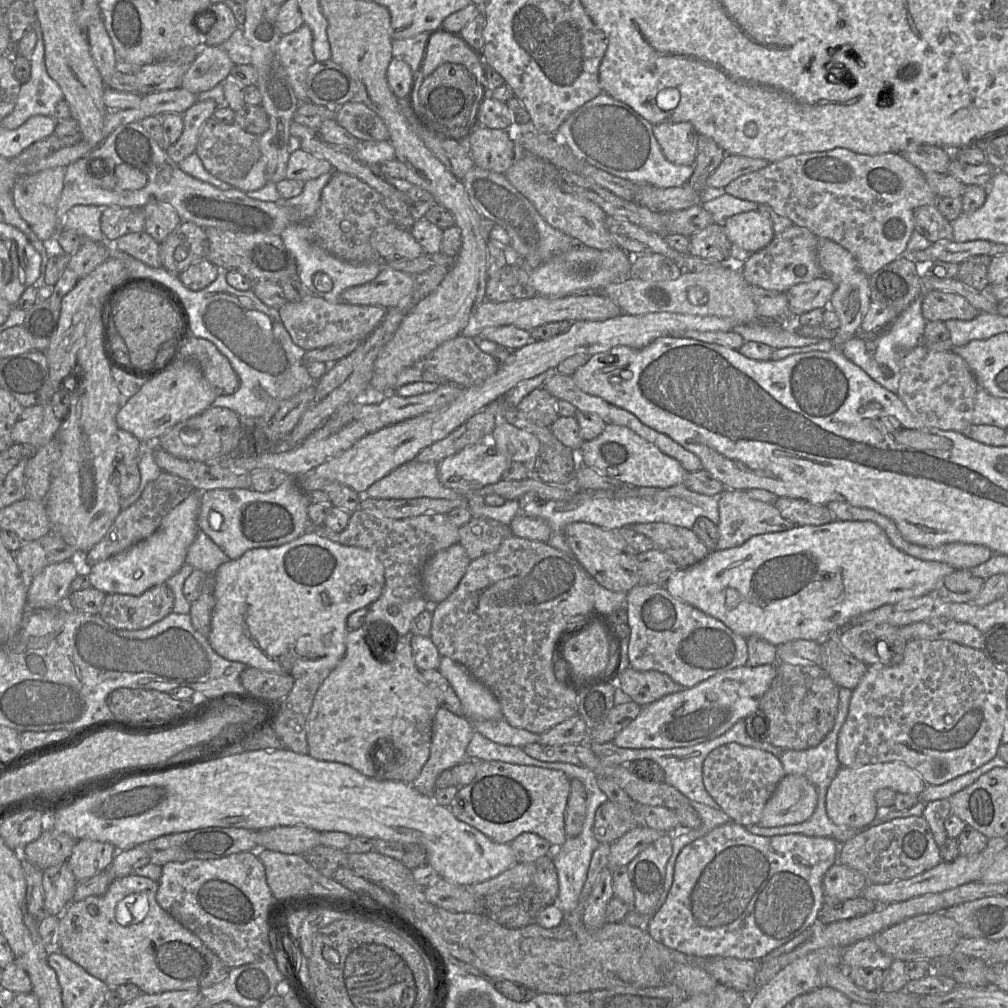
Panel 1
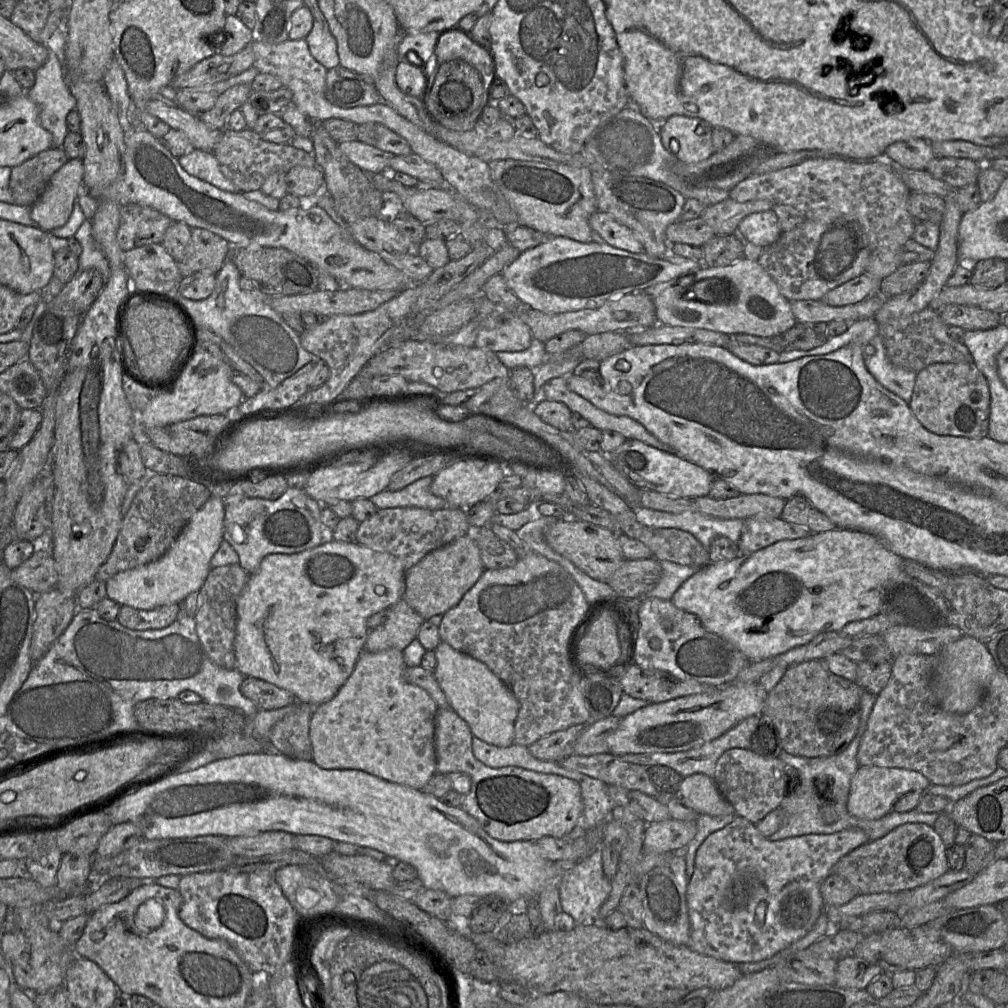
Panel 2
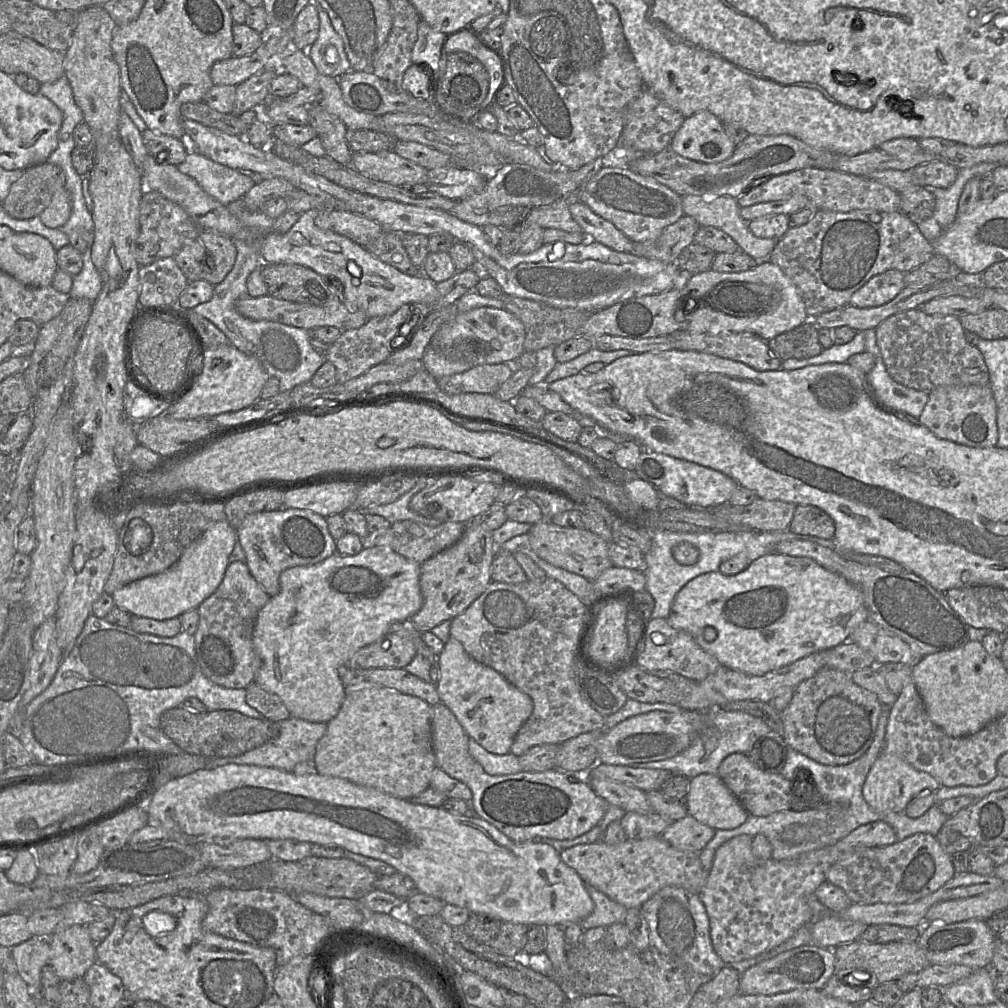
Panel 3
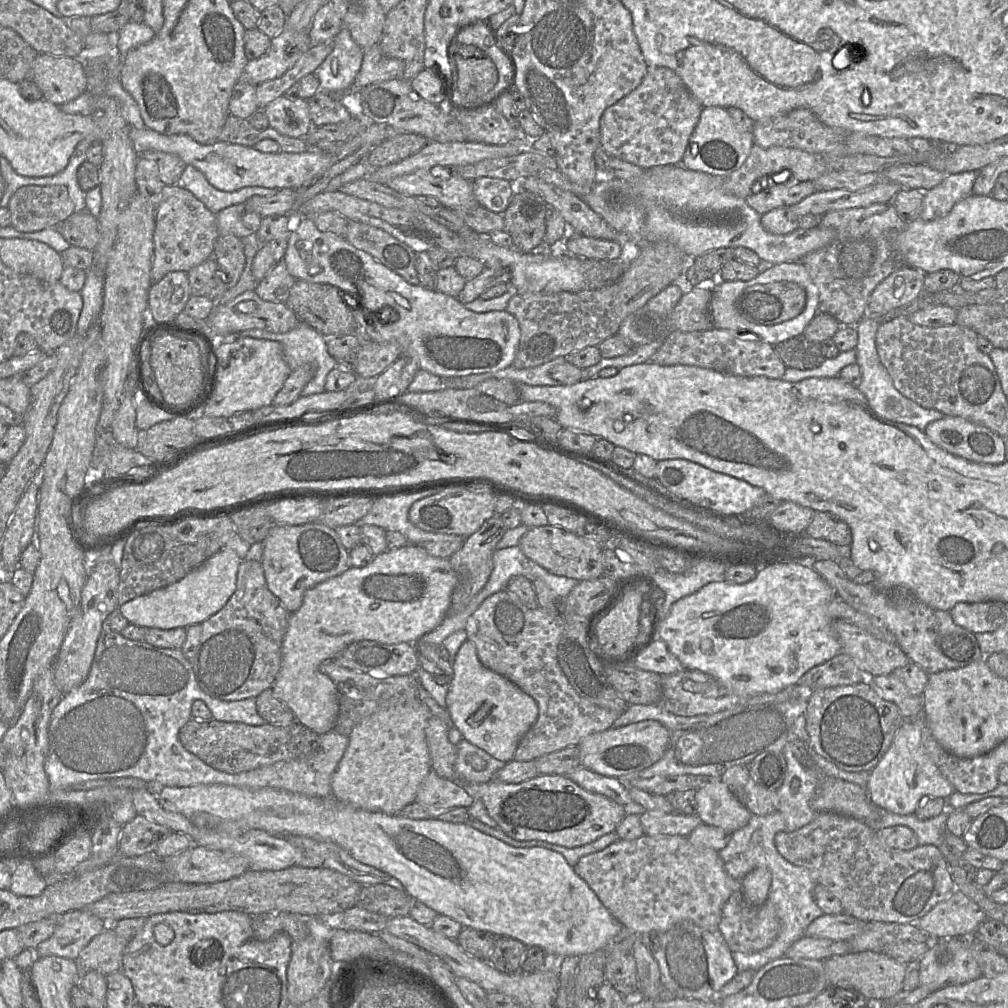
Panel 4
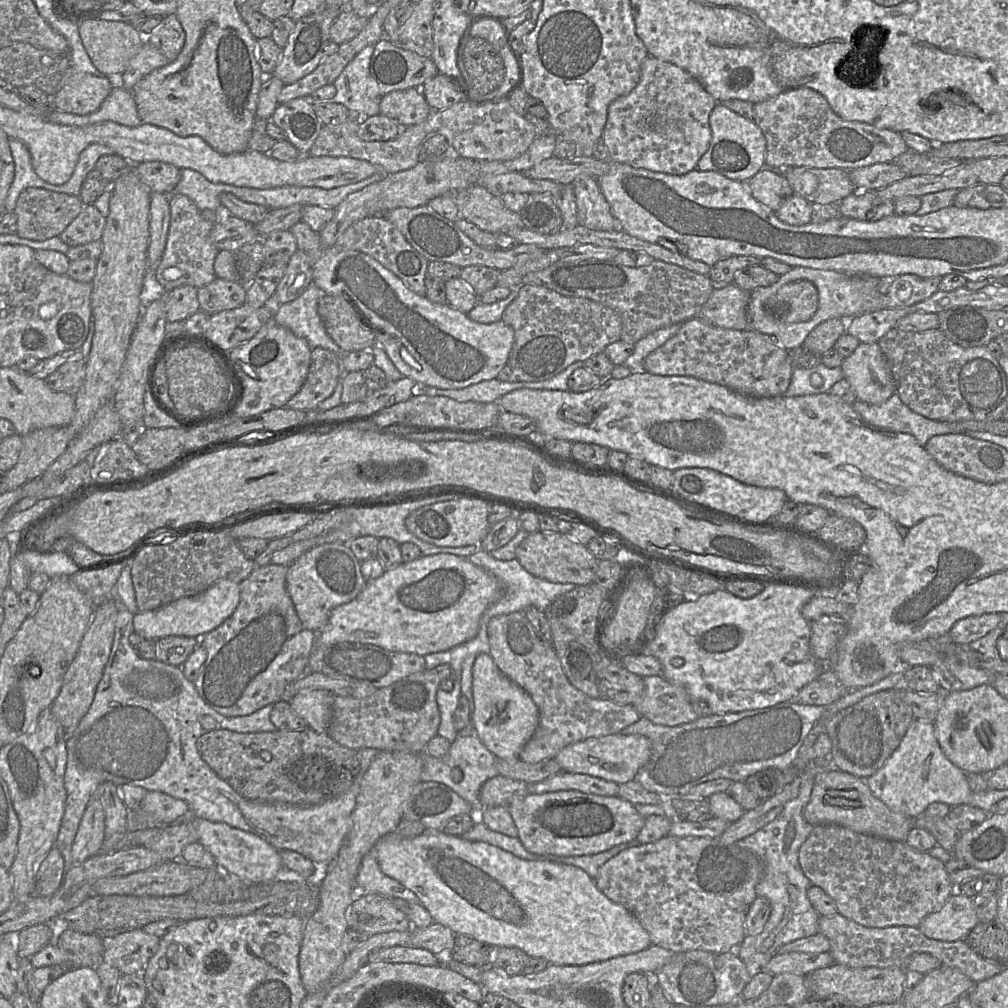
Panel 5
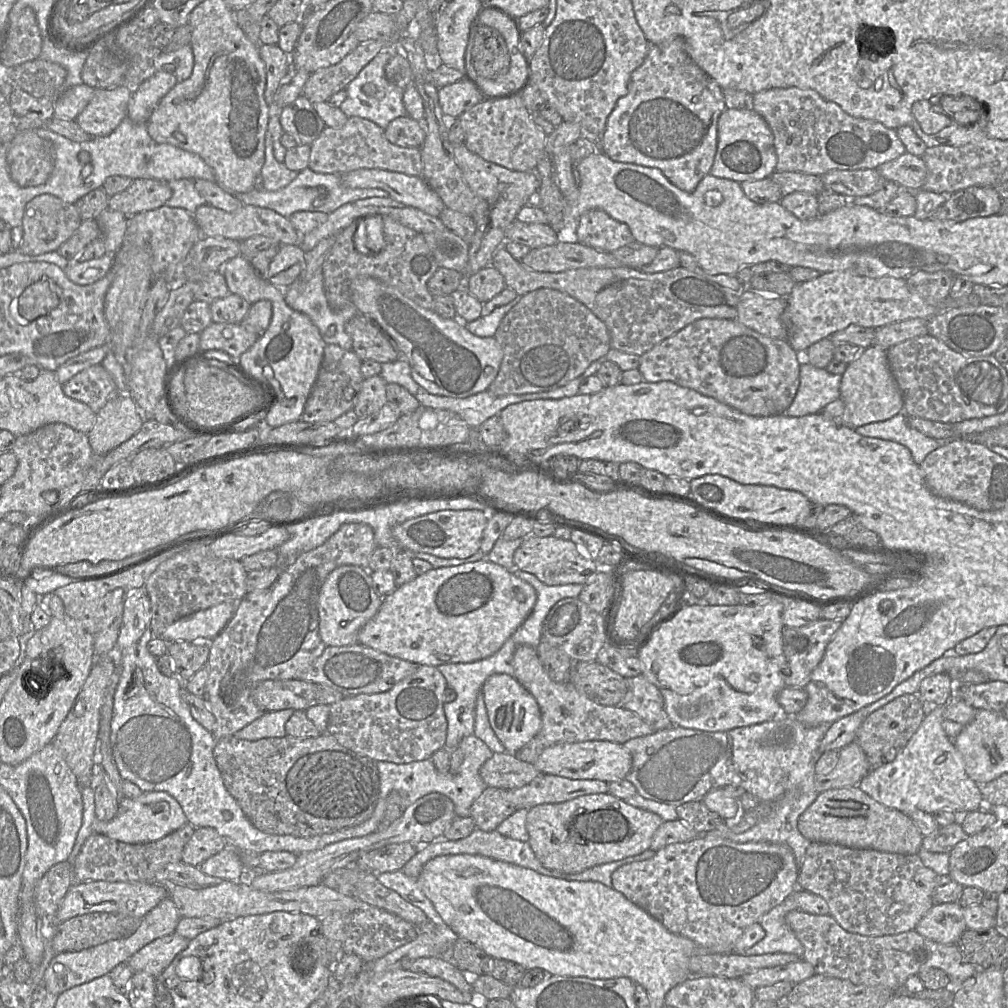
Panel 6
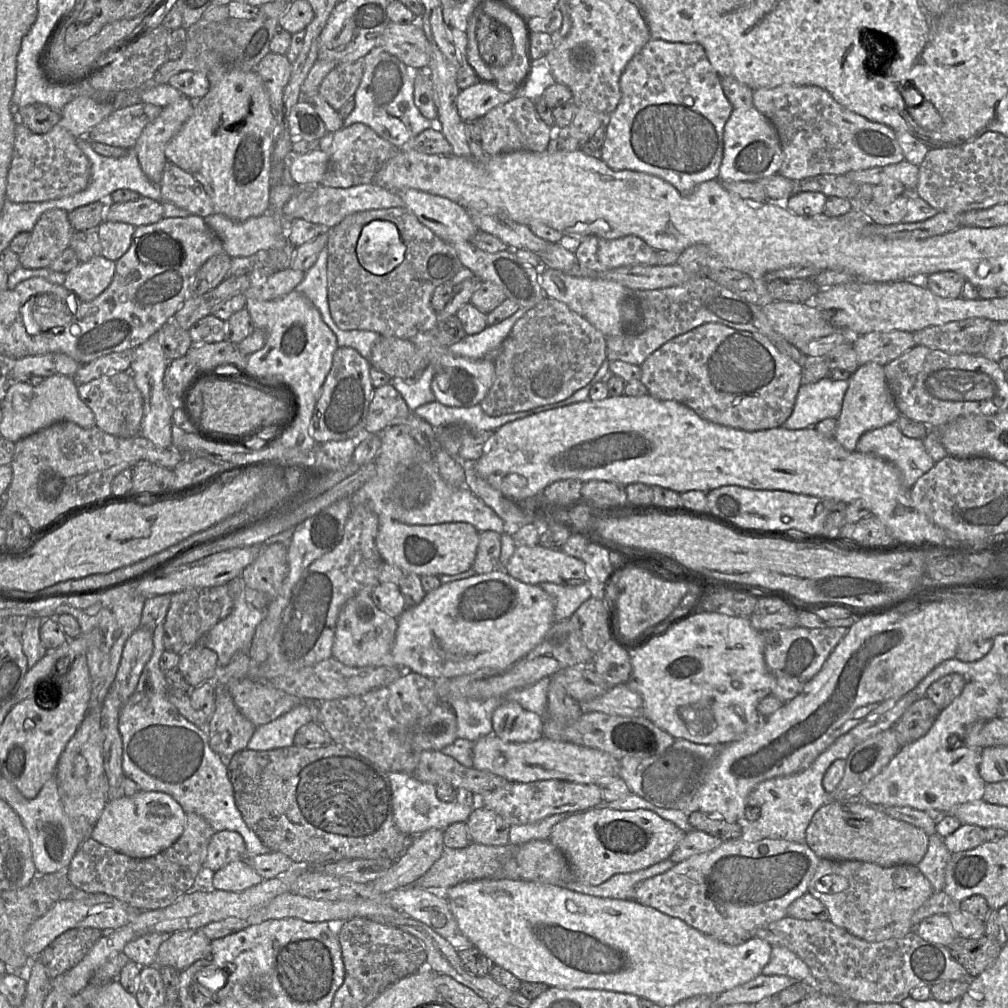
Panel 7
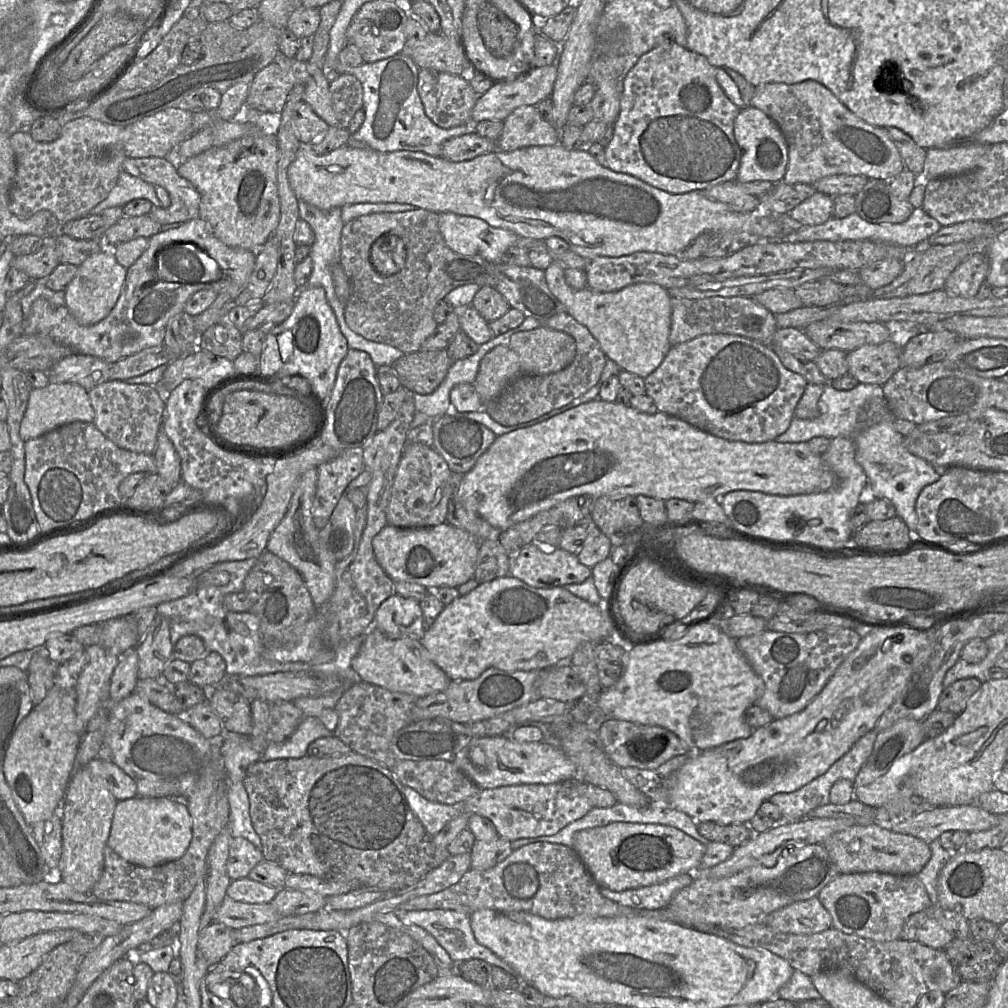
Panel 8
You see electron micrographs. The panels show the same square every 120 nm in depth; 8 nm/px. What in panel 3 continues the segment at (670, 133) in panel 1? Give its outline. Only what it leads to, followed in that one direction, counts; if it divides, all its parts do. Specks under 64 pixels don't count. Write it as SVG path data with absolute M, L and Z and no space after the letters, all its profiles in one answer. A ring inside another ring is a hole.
M703 110L685 118L669 149L690 160L719 163L734 153L736 145L725 133L722 121Z

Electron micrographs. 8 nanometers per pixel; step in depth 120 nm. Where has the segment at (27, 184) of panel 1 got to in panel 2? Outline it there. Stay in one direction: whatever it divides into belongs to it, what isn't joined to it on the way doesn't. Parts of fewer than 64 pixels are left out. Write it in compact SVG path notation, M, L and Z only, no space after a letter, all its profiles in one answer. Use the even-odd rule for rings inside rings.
M69 159L55 172L39 199L29 208L38 228L49 233L69 220L84 180L80 159Z

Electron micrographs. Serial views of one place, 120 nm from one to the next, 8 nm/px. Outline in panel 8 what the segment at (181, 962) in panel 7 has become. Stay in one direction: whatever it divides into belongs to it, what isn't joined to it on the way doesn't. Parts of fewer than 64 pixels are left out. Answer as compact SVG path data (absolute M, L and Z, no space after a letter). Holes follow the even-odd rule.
M211 922L201 933L198 949L209 967L216 966L239 942L234 938L234 929L219 922Z

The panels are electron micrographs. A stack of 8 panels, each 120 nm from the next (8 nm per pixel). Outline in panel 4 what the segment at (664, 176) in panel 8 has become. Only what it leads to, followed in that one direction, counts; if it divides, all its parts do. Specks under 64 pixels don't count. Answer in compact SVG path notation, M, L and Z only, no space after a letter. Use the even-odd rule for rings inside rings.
M649 67L636 89L604 111L600 121L601 146L611 157L644 169L680 165L702 110L675 71Z

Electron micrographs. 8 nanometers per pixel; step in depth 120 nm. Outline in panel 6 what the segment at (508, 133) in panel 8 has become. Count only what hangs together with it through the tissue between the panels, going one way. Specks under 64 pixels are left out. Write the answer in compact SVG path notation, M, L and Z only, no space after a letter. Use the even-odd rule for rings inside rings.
M514 94L498 99L484 99L458 117L464 132L463 144L468 150L488 162L495 163L507 169L517 171L534 171L540 160L544 158L547 135L539 129L525 107L520 94Z

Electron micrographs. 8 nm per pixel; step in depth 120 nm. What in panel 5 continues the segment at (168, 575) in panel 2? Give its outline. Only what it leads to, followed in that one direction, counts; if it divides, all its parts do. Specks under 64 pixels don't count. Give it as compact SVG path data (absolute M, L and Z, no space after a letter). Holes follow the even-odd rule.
M220 579L197 595L181 598L156 610L138 611L133 616L134 632L150 640L169 636L202 638L227 620L237 608L239 601L240 584Z

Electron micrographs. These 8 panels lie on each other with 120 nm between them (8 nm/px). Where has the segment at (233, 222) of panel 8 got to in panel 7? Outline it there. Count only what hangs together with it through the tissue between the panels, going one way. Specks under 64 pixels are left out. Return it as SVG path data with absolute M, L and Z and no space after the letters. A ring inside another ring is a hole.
M214 67L207 73L210 83L208 93L199 100L191 100L193 113L186 121L182 129L174 136L165 147L167 161L178 166L182 170L191 174L200 182L211 198L215 213L224 215L233 221L245 221L252 217L258 217L265 213L270 213L270 187L271 187L271 163L272 153L276 142L276 119L270 106L269 96L259 75L254 71L231 70L224 71L222 68Z

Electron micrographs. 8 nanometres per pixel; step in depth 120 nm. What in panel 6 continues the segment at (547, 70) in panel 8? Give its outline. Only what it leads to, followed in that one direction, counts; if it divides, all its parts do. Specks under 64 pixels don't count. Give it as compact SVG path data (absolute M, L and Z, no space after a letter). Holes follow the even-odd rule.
M464 78L438 90L439 103L444 115L458 120L458 117L485 99L480 89Z

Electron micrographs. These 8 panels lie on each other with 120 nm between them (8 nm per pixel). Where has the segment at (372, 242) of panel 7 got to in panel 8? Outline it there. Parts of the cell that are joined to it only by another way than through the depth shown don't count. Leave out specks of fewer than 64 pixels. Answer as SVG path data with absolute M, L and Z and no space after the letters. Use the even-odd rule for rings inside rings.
M382 235L371 246L370 260L375 270L383 276L399 272L406 260L403 240L396 235Z

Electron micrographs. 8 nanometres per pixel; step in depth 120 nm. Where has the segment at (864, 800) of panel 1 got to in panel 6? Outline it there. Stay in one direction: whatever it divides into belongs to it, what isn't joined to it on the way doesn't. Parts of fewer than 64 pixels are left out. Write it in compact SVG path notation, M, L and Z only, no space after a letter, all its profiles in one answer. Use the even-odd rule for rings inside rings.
M944 706L930 707L930 711L905 748L892 762L871 770L859 783L860 789L884 806L907 814L913 811L924 811L933 815L939 810L950 810L962 816L979 810L984 804L982 793L978 783L967 774L962 755L943 729L943 714Z

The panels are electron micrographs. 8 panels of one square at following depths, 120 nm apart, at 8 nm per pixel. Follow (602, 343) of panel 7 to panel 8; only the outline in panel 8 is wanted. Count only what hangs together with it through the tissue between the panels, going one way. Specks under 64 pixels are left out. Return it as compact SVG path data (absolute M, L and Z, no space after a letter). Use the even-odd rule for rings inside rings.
M563 311L542 322L543 327L570 335L576 343L576 355L566 368L546 375L520 375L513 379L494 400L484 405L484 410L496 422L512 426L538 418L554 409L569 404L592 388L605 367L606 356L591 332Z

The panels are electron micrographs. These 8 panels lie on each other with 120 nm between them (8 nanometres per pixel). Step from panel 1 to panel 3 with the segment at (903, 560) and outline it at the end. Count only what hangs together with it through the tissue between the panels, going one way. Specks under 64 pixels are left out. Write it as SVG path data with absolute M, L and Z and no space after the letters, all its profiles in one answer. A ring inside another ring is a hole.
M771 553L752 561L742 572L727 576L720 571L701 574L690 580L675 596L671 606L668 623L676 630L689 633L698 645L706 652L717 658L722 666L743 672L747 675L761 676L772 670L791 664L815 652L832 649L849 639L853 631L863 622L868 620L868 611L863 595L858 587L851 584L843 576L833 573L809 557L796 557L782 553Z

